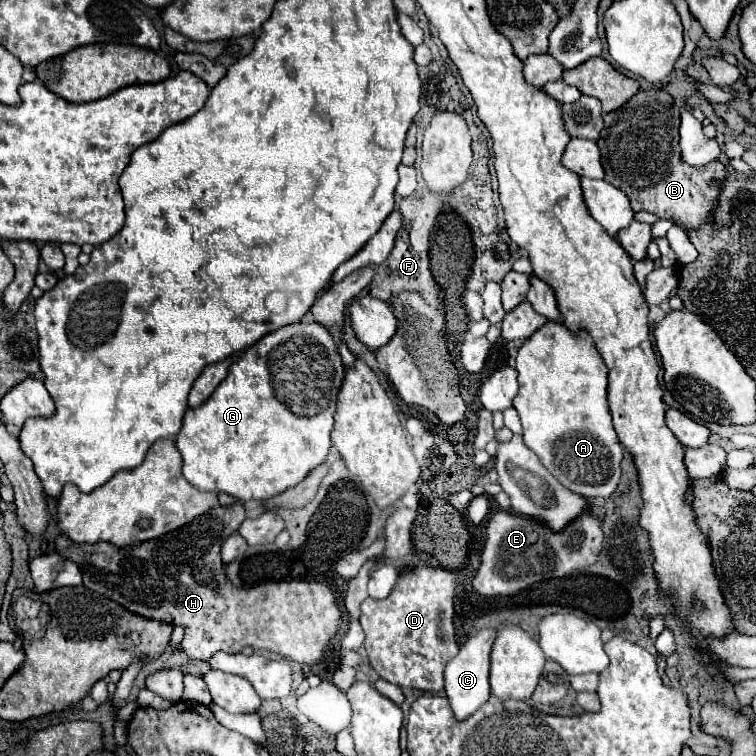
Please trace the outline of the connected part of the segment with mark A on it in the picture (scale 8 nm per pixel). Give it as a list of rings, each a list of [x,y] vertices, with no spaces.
[[[546,322],[540,330],[536,330],[518,350],[516,370],[520,390],[514,398],[514,408],[520,416],[524,428],[526,446],[536,452],[542,464],[564,484],[568,490],[590,498],[608,498],[620,480],[620,460],[624,456],[624,446],[620,444],[612,416],[606,402],[606,364],[600,358],[592,338],[580,330],[572,332],[562,326],[562,322]]]

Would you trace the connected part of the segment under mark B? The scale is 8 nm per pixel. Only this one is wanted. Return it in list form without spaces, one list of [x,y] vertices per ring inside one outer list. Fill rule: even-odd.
[[[640,90],[632,100],[628,100],[622,108],[604,114],[604,128],[598,140],[600,152],[602,152],[602,164],[606,170],[606,182],[620,188],[632,202],[632,208],[636,212],[648,210],[654,212],[658,218],[674,218],[676,224],[684,230],[700,228],[704,226],[704,218],[712,208],[718,208],[718,194],[720,186],[710,186],[712,178],[726,178],[726,166],[718,160],[712,160],[706,166],[694,168],[682,162],[680,158],[680,146],[678,146],[678,126],[680,126],[680,108],[674,104],[674,98],[662,90]]]

